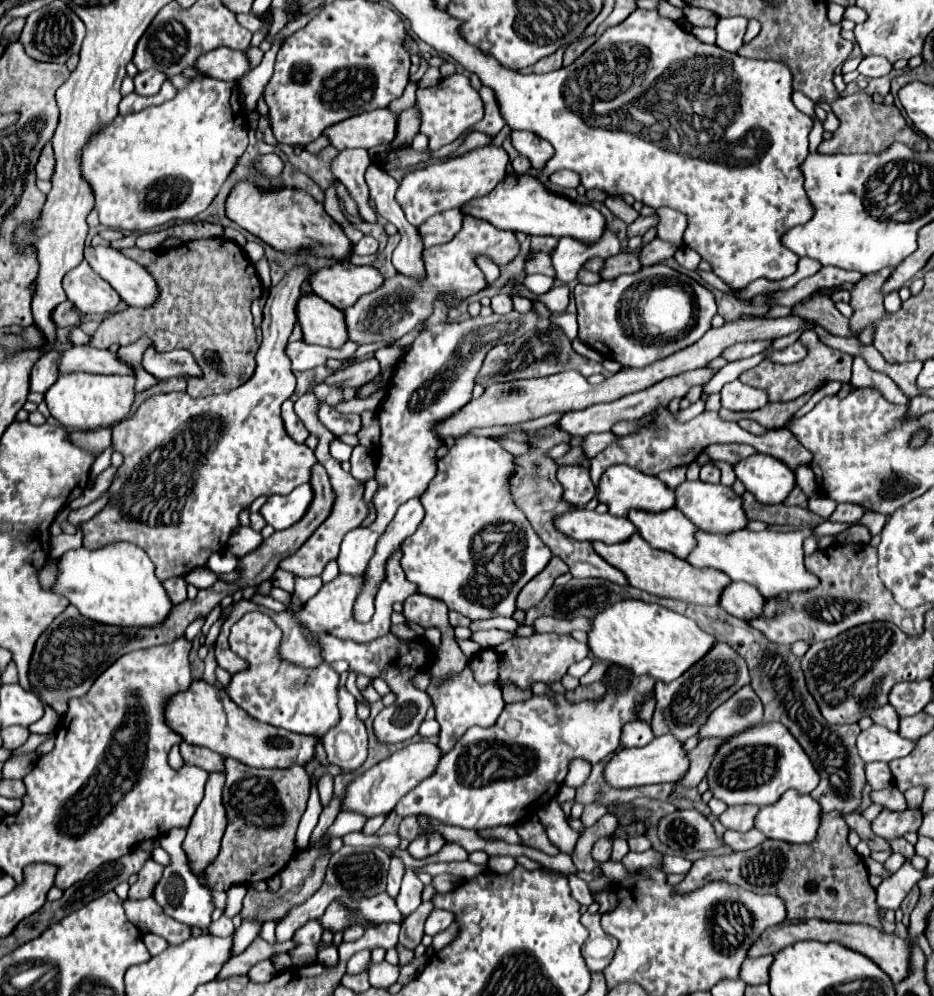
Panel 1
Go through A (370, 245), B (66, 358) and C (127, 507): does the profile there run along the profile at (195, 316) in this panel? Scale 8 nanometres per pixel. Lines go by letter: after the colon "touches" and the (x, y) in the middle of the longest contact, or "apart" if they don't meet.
A: apart
B: touches (97, 347)
C: touches (231, 389)

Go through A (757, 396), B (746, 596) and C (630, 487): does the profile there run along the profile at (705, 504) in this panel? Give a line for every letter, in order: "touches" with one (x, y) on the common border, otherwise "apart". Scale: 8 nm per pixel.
A: apart
B: apart
C: touches (675, 498)

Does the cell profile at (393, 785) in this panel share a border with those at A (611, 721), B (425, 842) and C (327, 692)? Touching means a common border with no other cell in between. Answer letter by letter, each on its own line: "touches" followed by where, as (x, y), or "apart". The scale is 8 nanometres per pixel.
A: touches (417, 783)
B: apart
C: apart

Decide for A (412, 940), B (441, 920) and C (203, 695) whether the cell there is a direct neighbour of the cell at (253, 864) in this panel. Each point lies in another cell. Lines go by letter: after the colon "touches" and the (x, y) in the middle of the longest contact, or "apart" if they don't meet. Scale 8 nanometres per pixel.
A: apart
B: apart
C: touches (267, 768)

